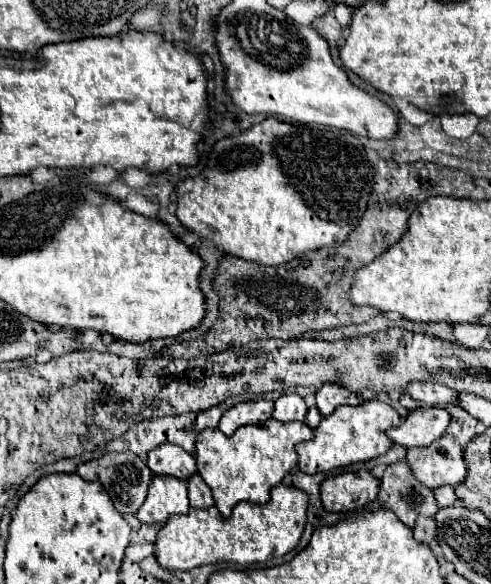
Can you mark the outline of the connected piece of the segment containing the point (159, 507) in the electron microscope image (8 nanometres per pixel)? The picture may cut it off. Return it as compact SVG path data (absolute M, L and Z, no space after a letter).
M154 475L148 487L148 497L136 517L142 523L164 525L170 515L188 513L188 507L188 489L184 481L168 475Z

